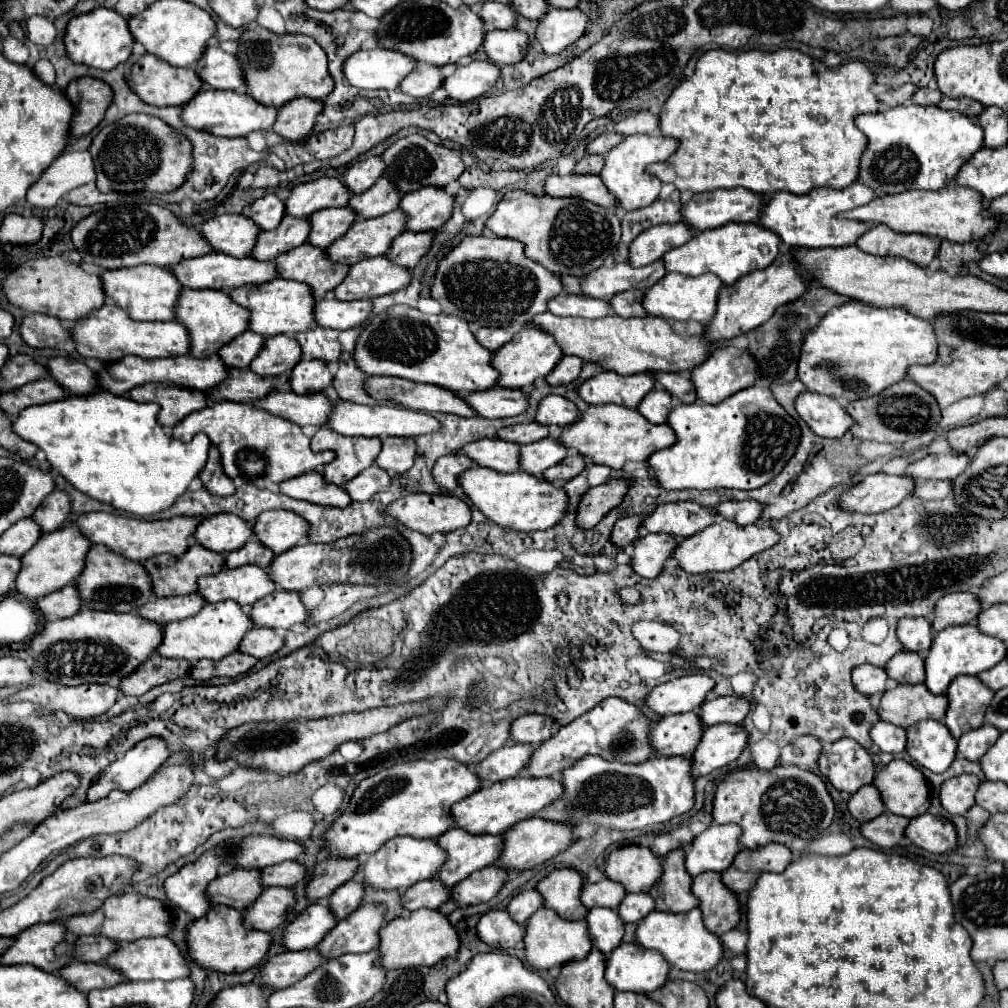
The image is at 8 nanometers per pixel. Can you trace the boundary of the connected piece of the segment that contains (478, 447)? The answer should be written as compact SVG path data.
M495 438L495 440L477 440L475 444L467 444L467 448L463 448L463 452L457 454L469 456L479 466L487 466L497 472L517 472L521 470L519 452L521 452L519 444Z

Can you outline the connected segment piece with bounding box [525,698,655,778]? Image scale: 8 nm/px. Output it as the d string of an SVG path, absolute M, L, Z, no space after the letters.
M607 698L589 712L581 714L567 726L561 726L555 736L545 740L541 746L537 746L527 762L527 776L531 778L545 778L545 776L557 776L563 768L571 766L575 760L595 754L605 760L619 760L627 764L643 762L651 756L651 746L647 744L647 720L641 716L641 712L619 698Z

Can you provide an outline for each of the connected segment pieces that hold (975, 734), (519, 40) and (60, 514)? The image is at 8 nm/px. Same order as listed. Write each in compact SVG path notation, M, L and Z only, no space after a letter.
M983 724L981 728L977 730L969 730L965 732L961 738L959 738L959 746L957 750L967 758L967 760L979 760L987 748L991 744L995 744L995 740L999 738L999 730L997 728L991 728L989 724Z
M493 30L483 40L483 52L497 66L517 64L527 52L527 36L519 30Z
M53 490L51 496L47 496L47 500L43 500L43 504L35 510L35 522L39 522L43 532L53 532L57 528L63 526L63 522L69 518L71 514L71 500L65 492Z

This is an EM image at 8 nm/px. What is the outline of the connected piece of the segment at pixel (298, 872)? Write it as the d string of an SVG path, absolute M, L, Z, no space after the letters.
M293 860L293 862L281 862L275 866L261 868L261 884L263 886L293 886L299 882L305 874L305 868Z

